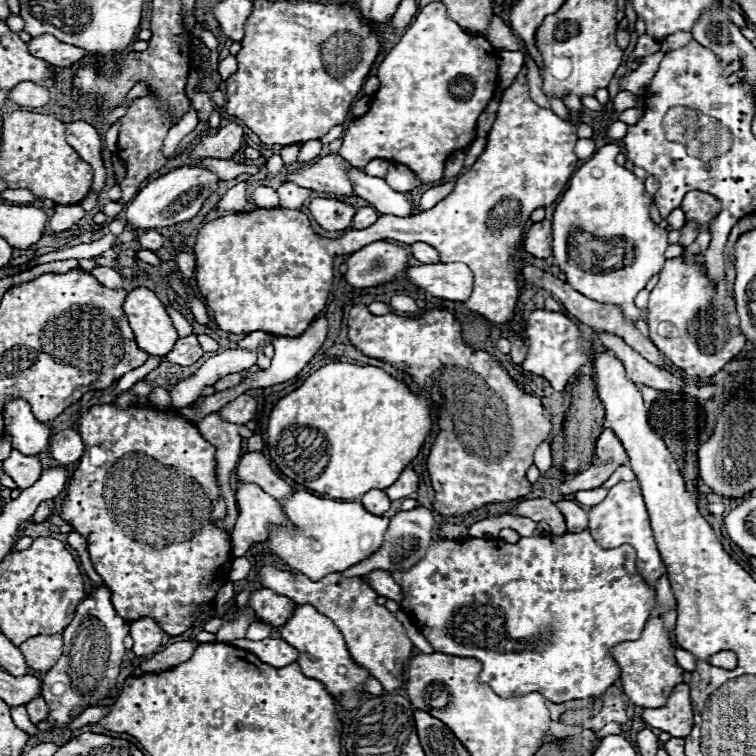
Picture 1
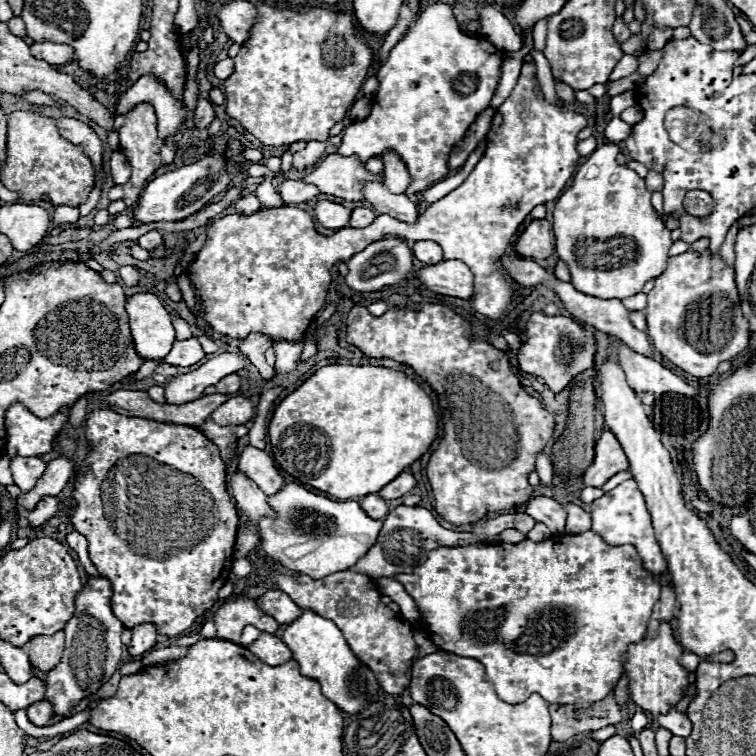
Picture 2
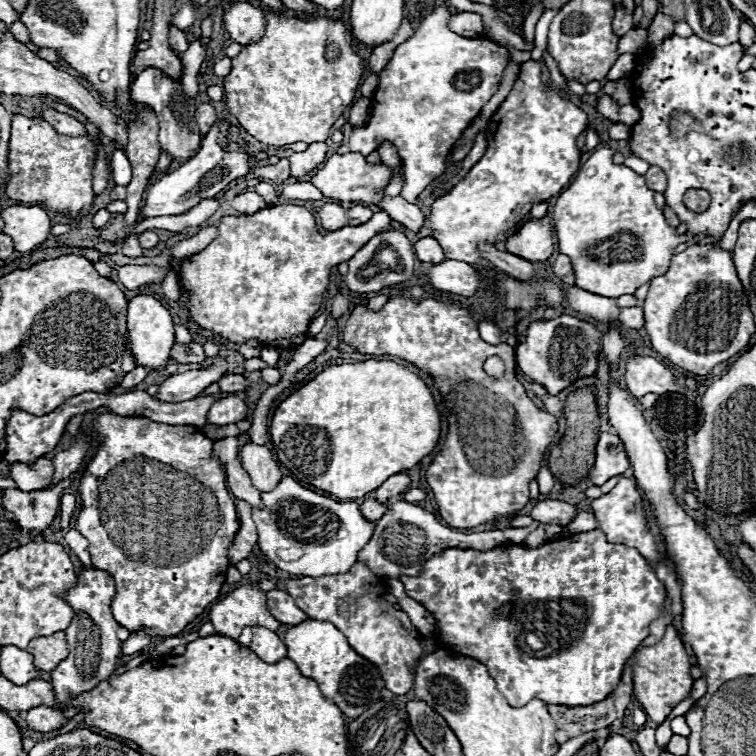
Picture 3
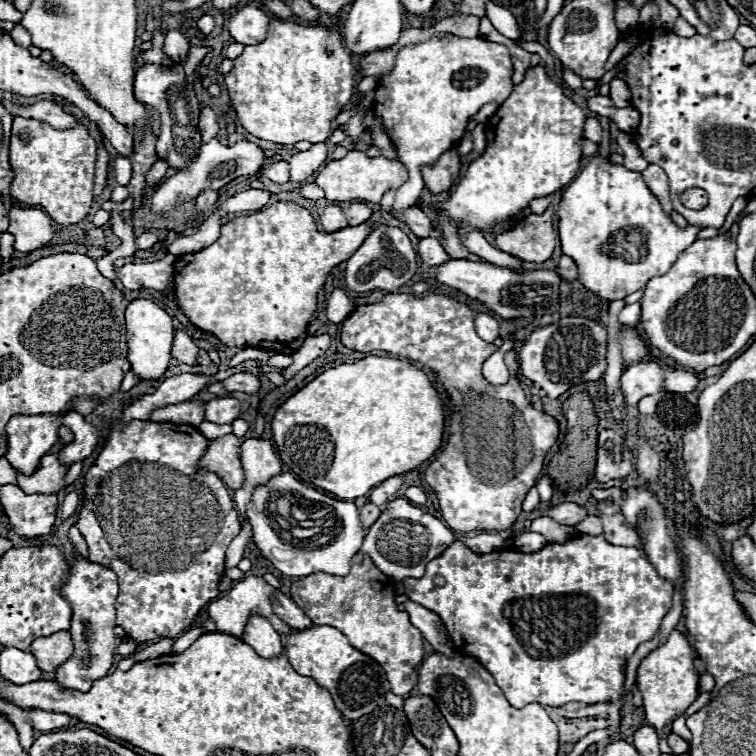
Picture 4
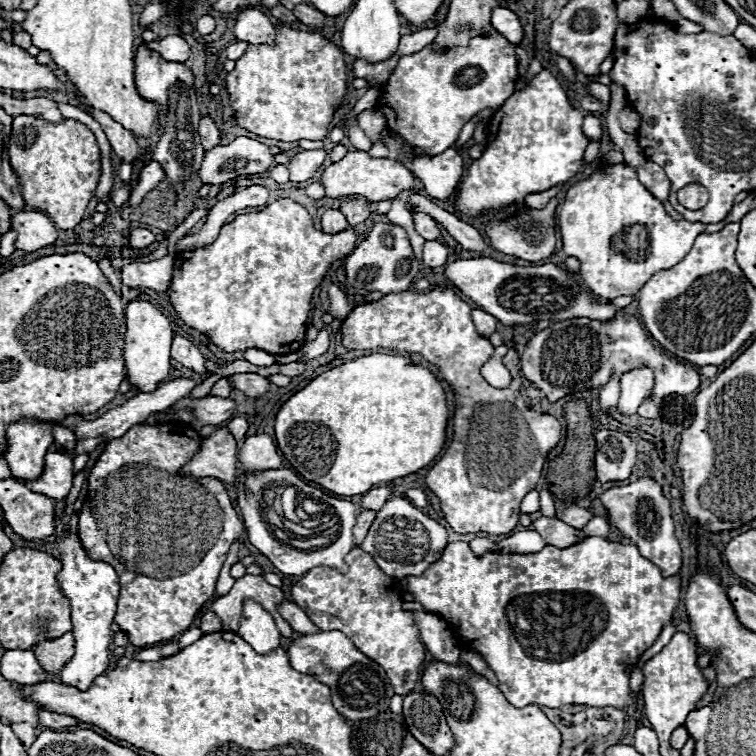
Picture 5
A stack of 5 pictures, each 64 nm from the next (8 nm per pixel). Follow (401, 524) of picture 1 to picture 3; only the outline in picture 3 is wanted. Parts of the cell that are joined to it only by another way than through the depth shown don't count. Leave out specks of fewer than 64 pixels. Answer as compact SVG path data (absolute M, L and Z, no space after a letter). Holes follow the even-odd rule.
M396 502L392 504L386 514L376 522L376 530L372 534L372 540L366 544L366 548L358 554L358 560L364 562L376 576L386 578L398 578L402 574L416 576L422 570L422 564L436 552L442 552L446 548L474 548L474 550L492 550L502 546L506 540L500 530L488 530L488 532L474 532L464 534L454 528L444 528L434 514L426 512L420 506L408 504L408 502Z

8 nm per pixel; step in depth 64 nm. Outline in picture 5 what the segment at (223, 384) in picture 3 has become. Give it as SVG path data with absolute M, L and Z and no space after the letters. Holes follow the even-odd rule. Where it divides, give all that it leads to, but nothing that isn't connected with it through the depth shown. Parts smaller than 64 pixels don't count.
M234 374L228 378L228 382L230 382L230 388L242 390L250 398L258 398L258 396L266 394L268 386L270 386L270 380L264 376L258 376L258 374Z

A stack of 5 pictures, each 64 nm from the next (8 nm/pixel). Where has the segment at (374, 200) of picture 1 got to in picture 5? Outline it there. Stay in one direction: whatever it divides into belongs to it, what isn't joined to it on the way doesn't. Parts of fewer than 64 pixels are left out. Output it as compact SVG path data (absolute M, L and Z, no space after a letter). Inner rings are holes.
M414 212L414 214L412 214L412 220L414 220L414 226L416 226L416 232L418 232L424 240L438 240L440 230L438 230L436 222L434 222L430 216L426 216L426 214L422 214L422 212Z

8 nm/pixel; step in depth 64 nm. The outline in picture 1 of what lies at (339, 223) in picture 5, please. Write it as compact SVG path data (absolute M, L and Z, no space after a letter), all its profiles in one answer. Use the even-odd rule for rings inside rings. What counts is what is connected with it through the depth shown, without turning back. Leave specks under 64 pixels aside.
M312 198L308 204L312 218L328 232L344 232L350 228L356 208L334 198Z

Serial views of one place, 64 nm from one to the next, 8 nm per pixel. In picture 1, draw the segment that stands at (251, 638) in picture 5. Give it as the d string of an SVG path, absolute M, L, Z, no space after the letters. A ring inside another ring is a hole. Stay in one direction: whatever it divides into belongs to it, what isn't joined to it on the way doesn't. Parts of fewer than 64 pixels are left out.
M238 638L238 640L230 640L228 644L256 654L262 662L266 662L274 668L282 668L282 666L288 666L298 660L298 650L292 648L290 644L286 644L282 638L264 638L264 640Z

